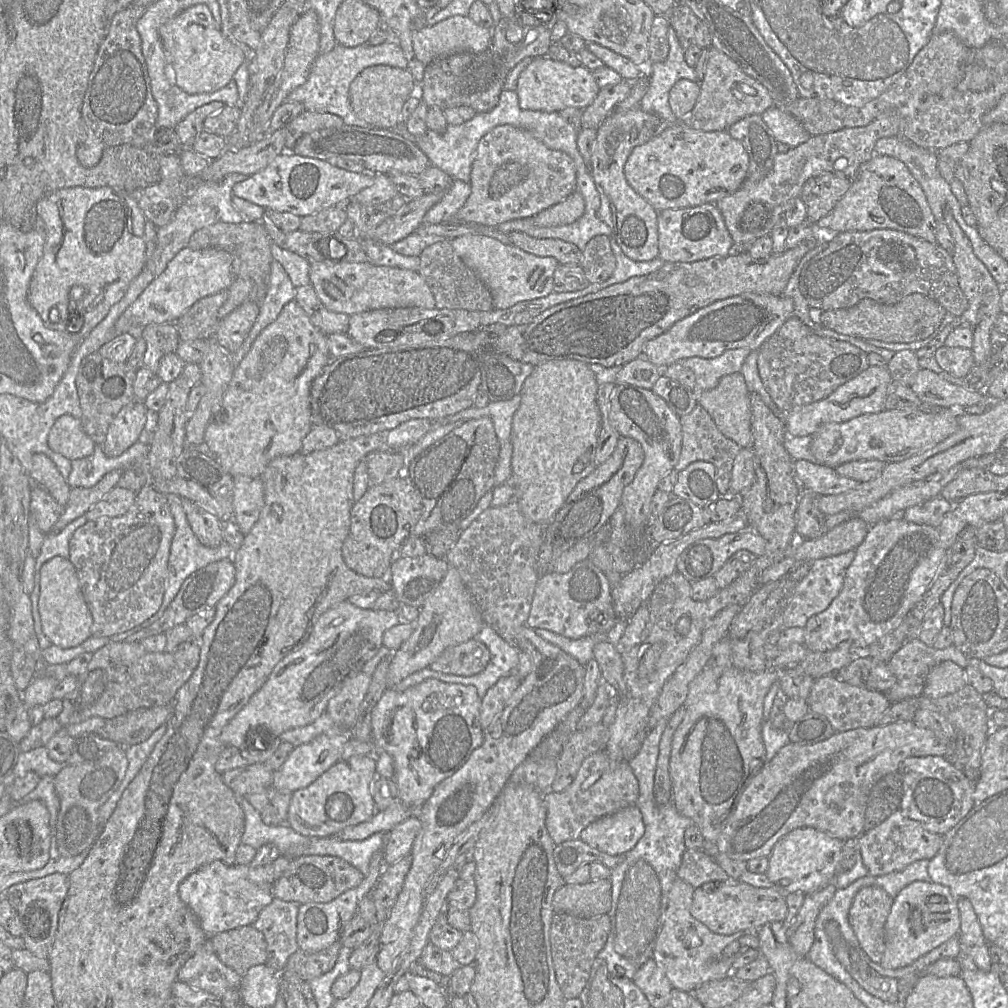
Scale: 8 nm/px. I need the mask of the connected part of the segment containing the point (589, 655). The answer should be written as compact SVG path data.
M536 628L535 633L575 658L582 666L593 659L593 648L598 642L606 642L606 634L594 634L570 639L546 629Z

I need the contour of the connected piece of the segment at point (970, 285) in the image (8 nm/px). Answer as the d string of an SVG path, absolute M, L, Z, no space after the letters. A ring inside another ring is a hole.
M945 209L944 222L948 226L954 241L952 257L957 270L959 287L967 298L968 306L961 315L961 325L967 325L972 330L973 346L972 352L975 365L985 362L994 352L990 343L990 332L1001 312L1000 296L1002 287L996 283L986 266L974 254L972 245L965 235L953 214Z

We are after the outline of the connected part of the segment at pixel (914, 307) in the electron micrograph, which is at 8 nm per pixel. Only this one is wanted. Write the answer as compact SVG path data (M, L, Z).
M913 293L896 304L882 304L865 298L849 308L822 311L821 324L840 334L861 339L911 343L930 336L941 324L946 313L946 309L936 300L920 293Z

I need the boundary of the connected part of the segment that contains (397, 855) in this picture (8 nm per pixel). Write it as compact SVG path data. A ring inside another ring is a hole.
M411 815L389 832L385 832L385 843L383 847L385 865L393 864L410 854L419 829L419 817L417 815Z

